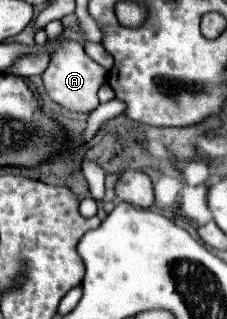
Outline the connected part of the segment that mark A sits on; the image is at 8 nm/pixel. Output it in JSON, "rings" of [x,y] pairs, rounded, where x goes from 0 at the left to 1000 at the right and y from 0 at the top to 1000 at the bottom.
{"rings":[[[233,63],[198,82],[198,100],[207,100],[207,119],[251,132],[251,157],[242,169],[225,176],[225,194],[216,194],[216,213],[189,226],[189,263],[198,263],[198,282],[207,295],[269,332],[304,339],[304,345],[330,345],[330,351],[410,351],[427,332],[436,332],[436,313],[427,313],[427,282],[436,270],[471,251],[471,226],[454,207],[419,201],[383,169],[374,157],[339,138],[339,132],[313,132],[313,125],[260,125],[260,107],[278,100],[278,75],[269,63]]]}

